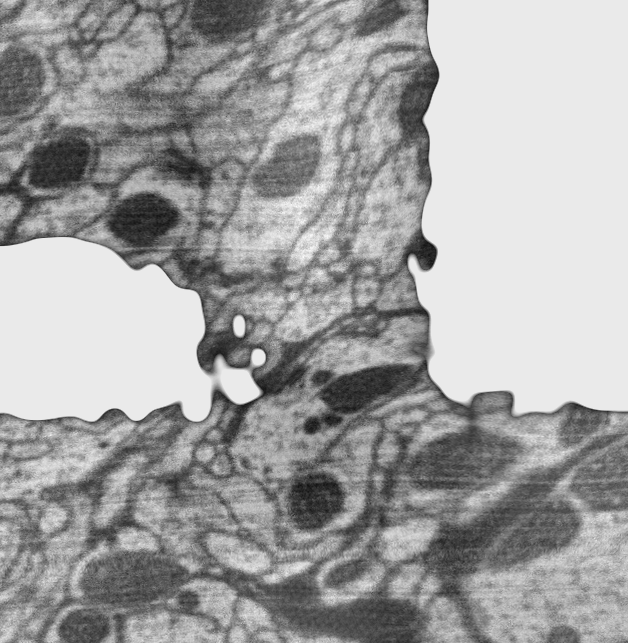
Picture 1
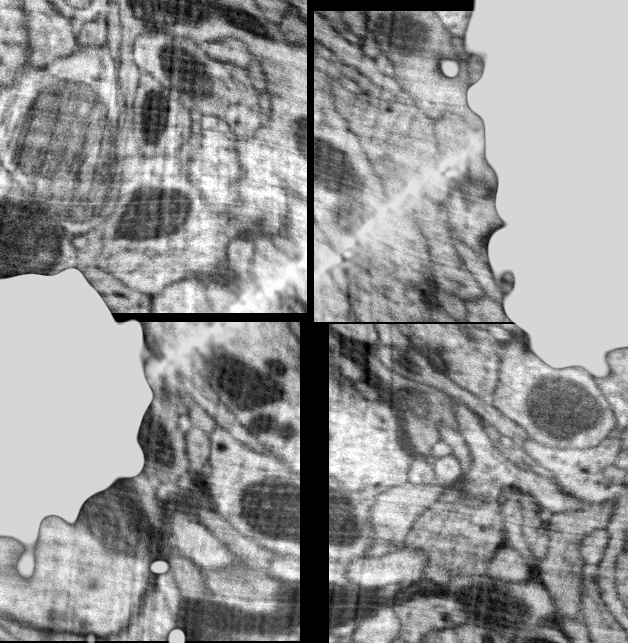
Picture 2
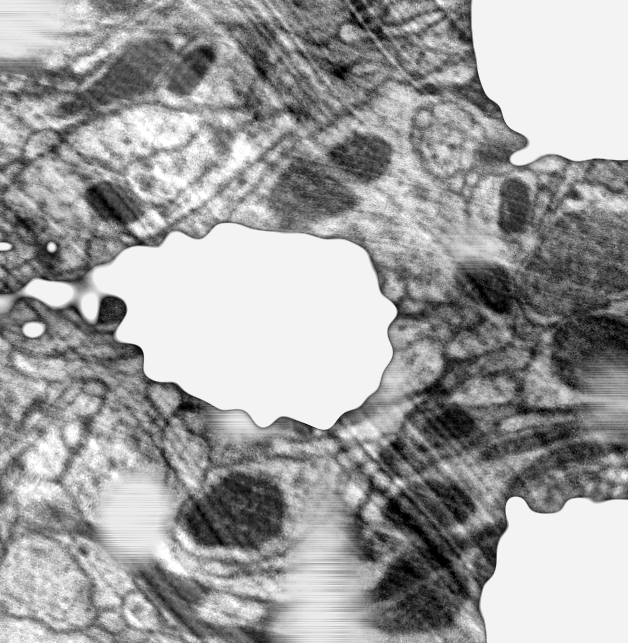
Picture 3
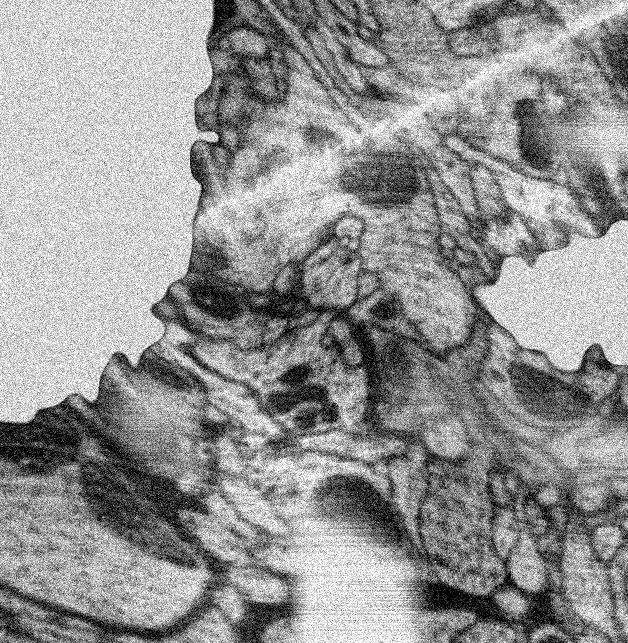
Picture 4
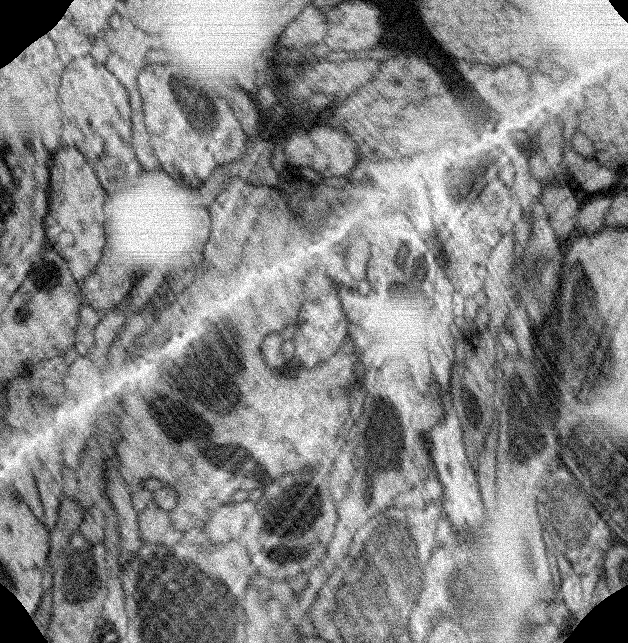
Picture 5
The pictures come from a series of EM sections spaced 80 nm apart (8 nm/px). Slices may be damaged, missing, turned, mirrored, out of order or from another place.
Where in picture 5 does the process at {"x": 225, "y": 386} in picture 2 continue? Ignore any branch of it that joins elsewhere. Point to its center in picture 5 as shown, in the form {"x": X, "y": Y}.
{"x": 401, "y": 274}

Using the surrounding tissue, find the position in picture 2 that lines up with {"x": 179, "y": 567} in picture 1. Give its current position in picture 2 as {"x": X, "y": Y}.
{"x": 458, "y": 586}

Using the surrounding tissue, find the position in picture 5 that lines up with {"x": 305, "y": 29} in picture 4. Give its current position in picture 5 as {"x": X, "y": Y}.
{"x": 92, "y": 494}

